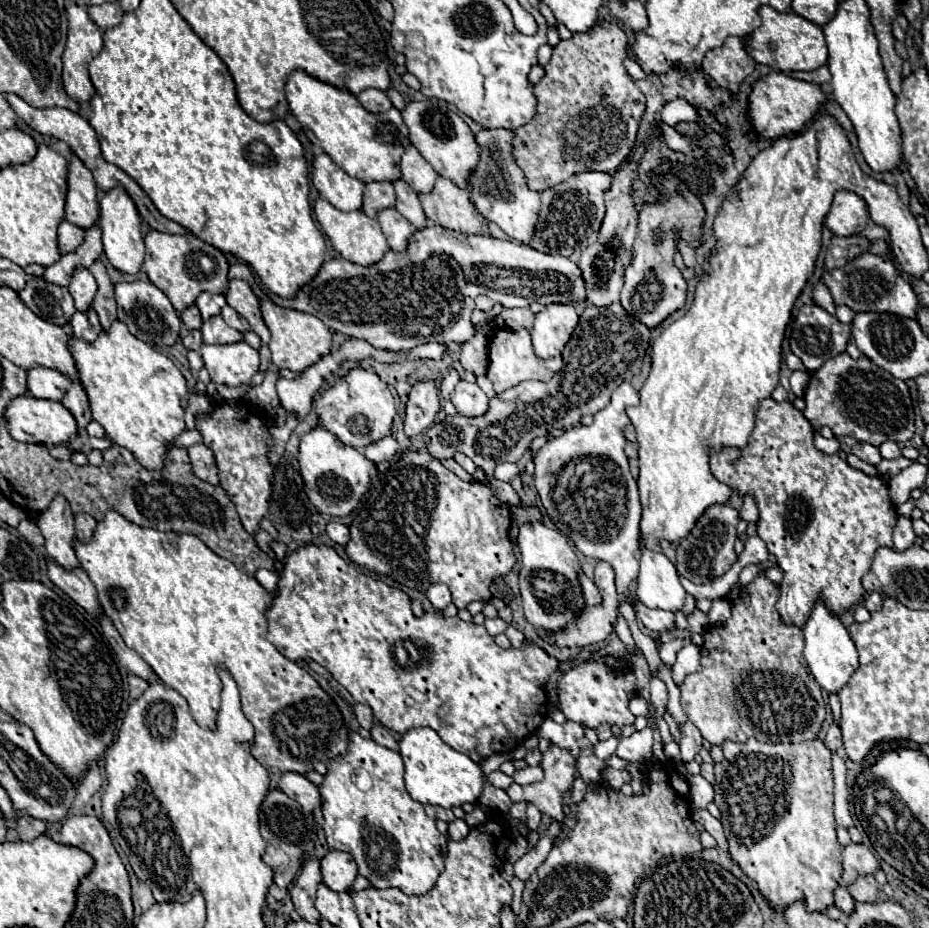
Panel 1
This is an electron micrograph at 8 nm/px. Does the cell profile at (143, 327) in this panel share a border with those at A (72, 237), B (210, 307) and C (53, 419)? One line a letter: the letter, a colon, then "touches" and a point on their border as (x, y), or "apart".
A: apart
B: apart
C: apart

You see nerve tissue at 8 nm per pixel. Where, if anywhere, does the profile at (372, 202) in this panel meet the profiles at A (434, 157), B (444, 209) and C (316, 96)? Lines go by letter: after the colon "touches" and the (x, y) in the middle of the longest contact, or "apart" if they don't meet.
A: apart
B: apart
C: touches (380, 181)

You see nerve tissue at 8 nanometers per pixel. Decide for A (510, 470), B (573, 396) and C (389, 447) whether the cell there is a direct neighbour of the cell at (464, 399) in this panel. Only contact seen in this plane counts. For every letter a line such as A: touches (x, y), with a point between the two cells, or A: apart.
A: apart
B: touches (475, 416)
C: apart

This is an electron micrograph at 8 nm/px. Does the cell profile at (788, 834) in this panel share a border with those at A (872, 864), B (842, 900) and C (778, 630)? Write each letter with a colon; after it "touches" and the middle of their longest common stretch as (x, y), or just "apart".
A: touches (842, 866)
B: touches (833, 894)
C: touches (767, 742)

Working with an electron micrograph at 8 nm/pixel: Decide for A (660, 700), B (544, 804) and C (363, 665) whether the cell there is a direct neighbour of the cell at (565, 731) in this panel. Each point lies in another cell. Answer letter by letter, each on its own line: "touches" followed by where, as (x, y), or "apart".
A: apart
B: touches (565, 750)
C: touches (541, 724)

